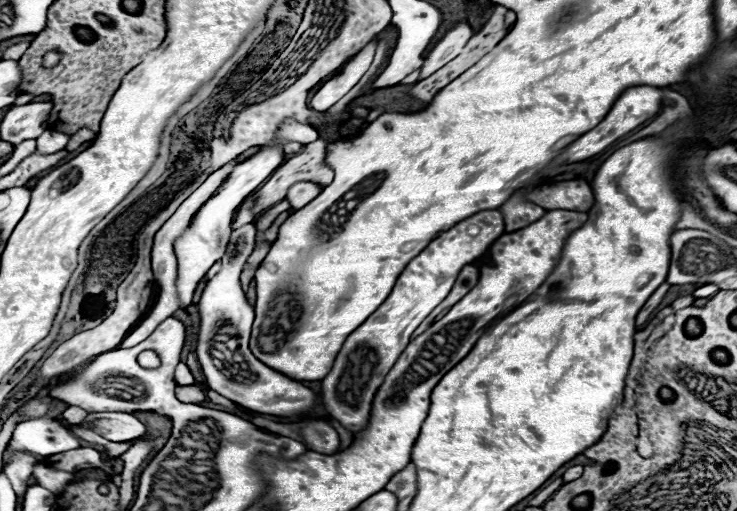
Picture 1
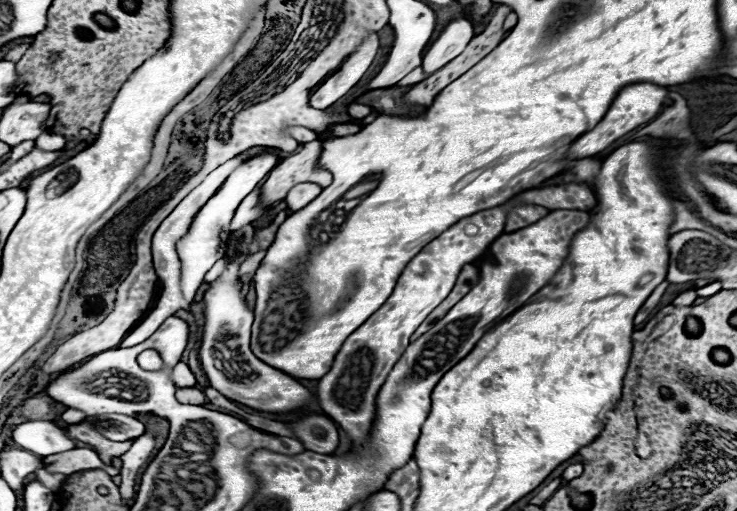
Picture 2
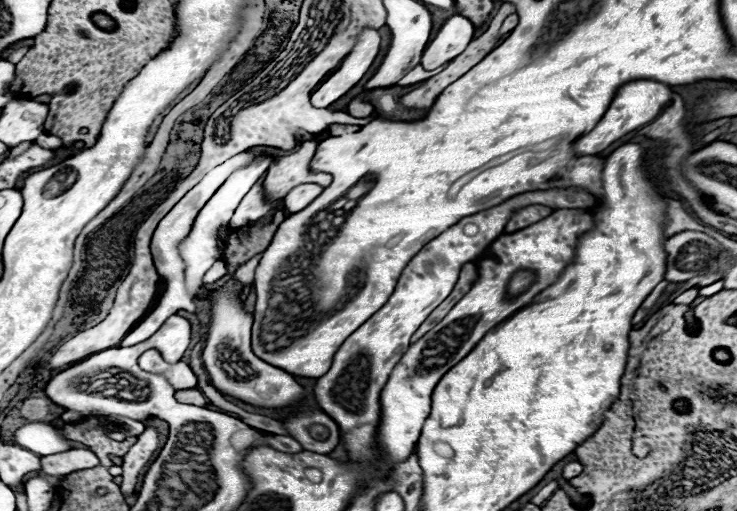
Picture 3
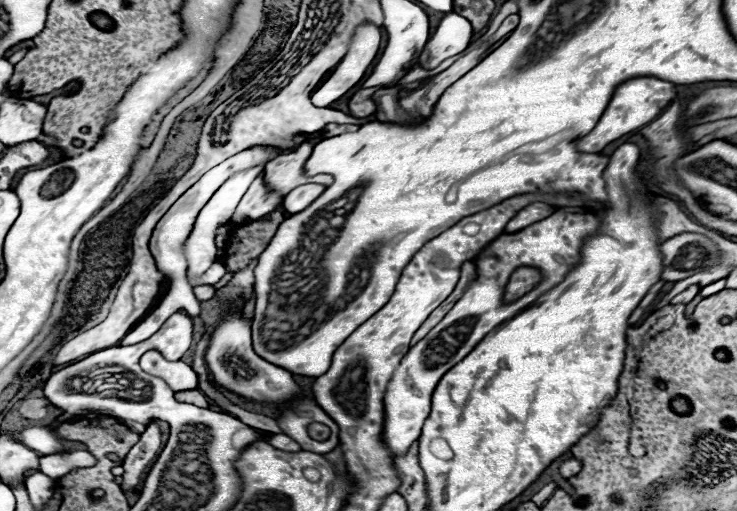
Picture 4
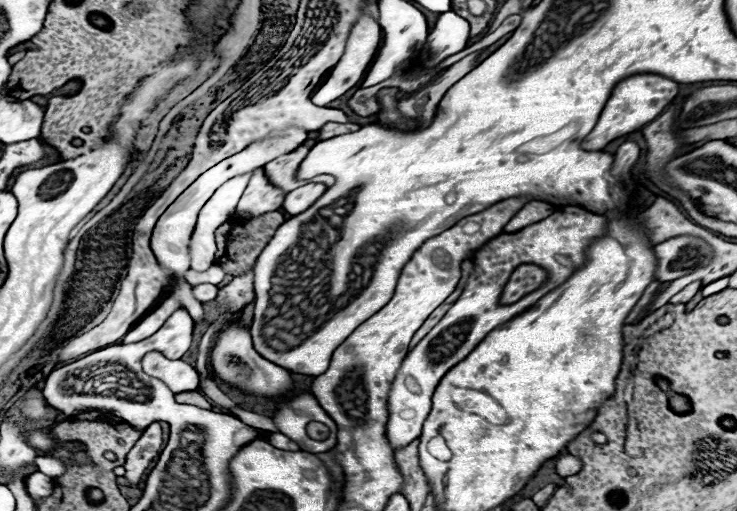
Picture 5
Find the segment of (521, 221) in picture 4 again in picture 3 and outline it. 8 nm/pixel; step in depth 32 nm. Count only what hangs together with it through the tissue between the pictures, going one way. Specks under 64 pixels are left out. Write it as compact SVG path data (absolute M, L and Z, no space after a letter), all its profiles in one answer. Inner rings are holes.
M526 206L526 208L520 208L512 214L512 218L508 220L506 224L506 230L504 232L516 232L516 230L522 230L534 222L540 222L542 218L550 216L554 210L552 208L546 208L546 206Z

